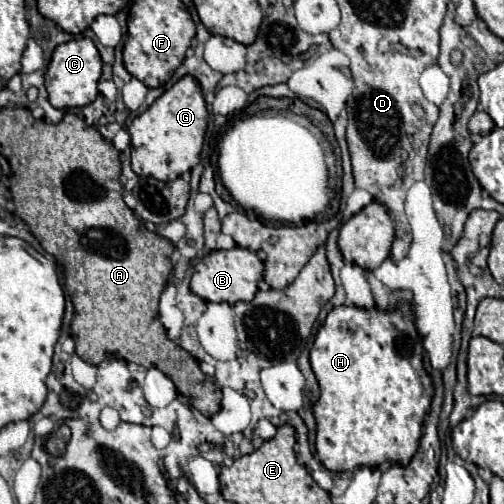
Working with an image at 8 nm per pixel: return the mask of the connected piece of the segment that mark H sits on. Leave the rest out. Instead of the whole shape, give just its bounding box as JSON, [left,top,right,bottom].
[310,306,434,474]

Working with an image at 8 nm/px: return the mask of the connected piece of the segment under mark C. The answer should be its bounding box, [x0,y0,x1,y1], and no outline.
[44,38,102,110]

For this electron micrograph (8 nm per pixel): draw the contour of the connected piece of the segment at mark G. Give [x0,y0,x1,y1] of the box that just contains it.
[128,76,208,182]

